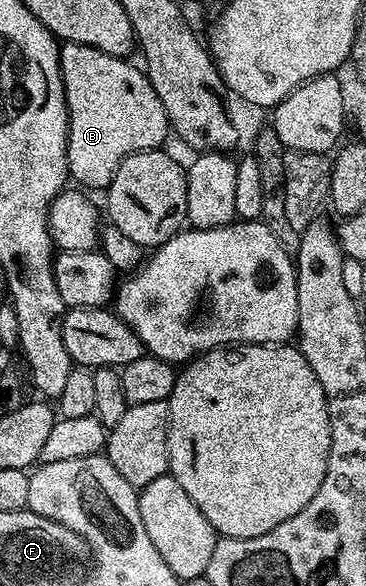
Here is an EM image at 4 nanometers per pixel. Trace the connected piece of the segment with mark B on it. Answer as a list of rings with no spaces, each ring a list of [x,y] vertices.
[[[60,43],[60,72],[62,73],[62,85],[64,86],[66,109],[68,110],[68,173],[71,182],[81,188],[100,187],[100,189],[107,189],[112,184],[112,178],[118,169],[118,165],[122,165],[122,161],[126,161],[126,157],[130,157],[139,151],[154,151],[163,148],[165,146],[164,138],[170,135],[166,109],[162,105],[158,93],[154,93],[154,85],[150,85],[147,74],[139,66],[136,68],[134,64],[128,62],[130,61],[127,58],[111,56],[110,53],[104,53],[101,49],[92,48],[90,45]]]

